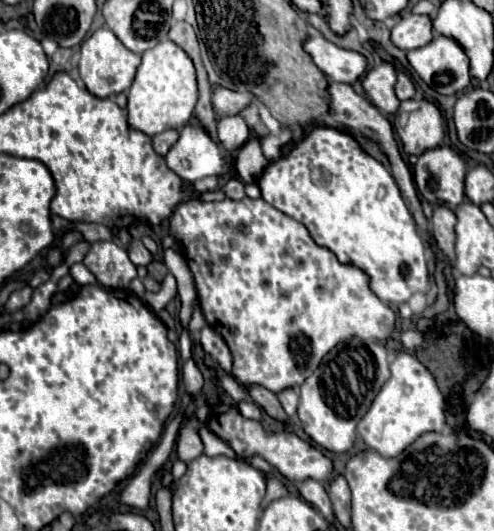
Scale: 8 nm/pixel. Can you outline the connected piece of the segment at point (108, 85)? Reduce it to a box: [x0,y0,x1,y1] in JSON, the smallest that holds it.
[79,27,141,99]

